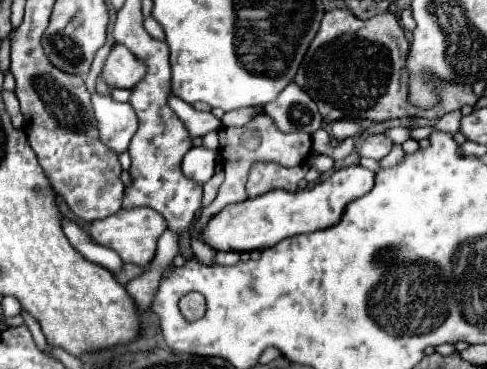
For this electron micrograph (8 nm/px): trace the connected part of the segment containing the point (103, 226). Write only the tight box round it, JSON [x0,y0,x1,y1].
[83,206,167,266]

